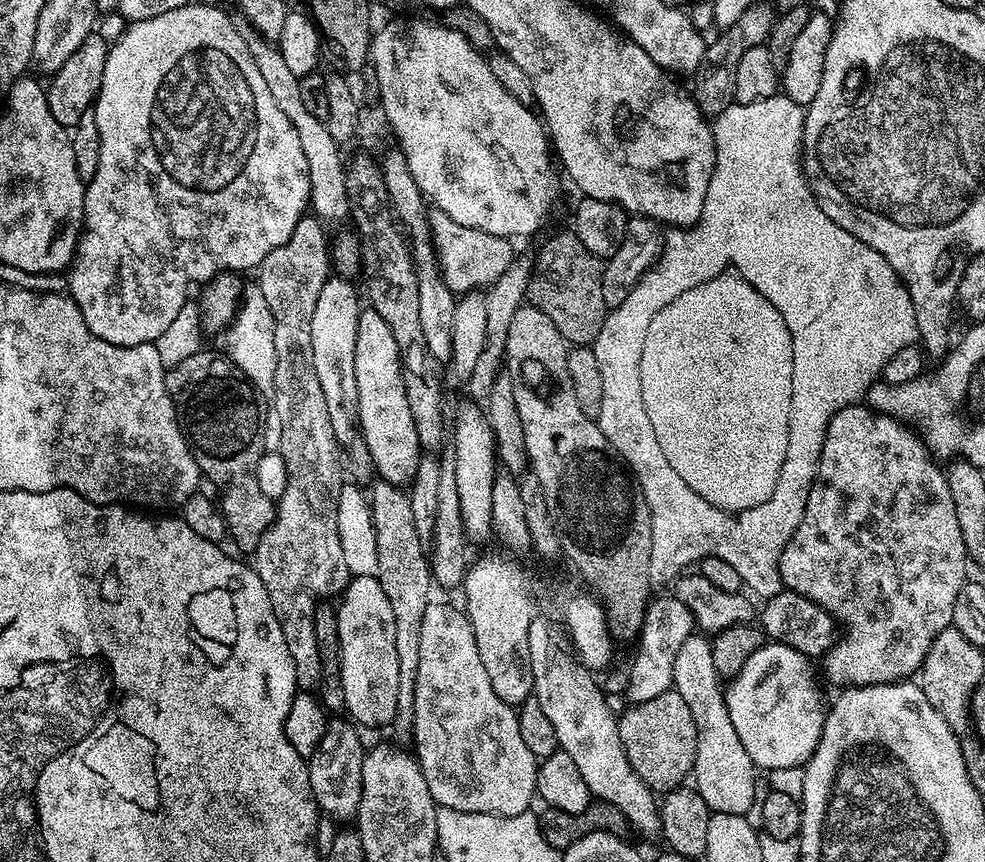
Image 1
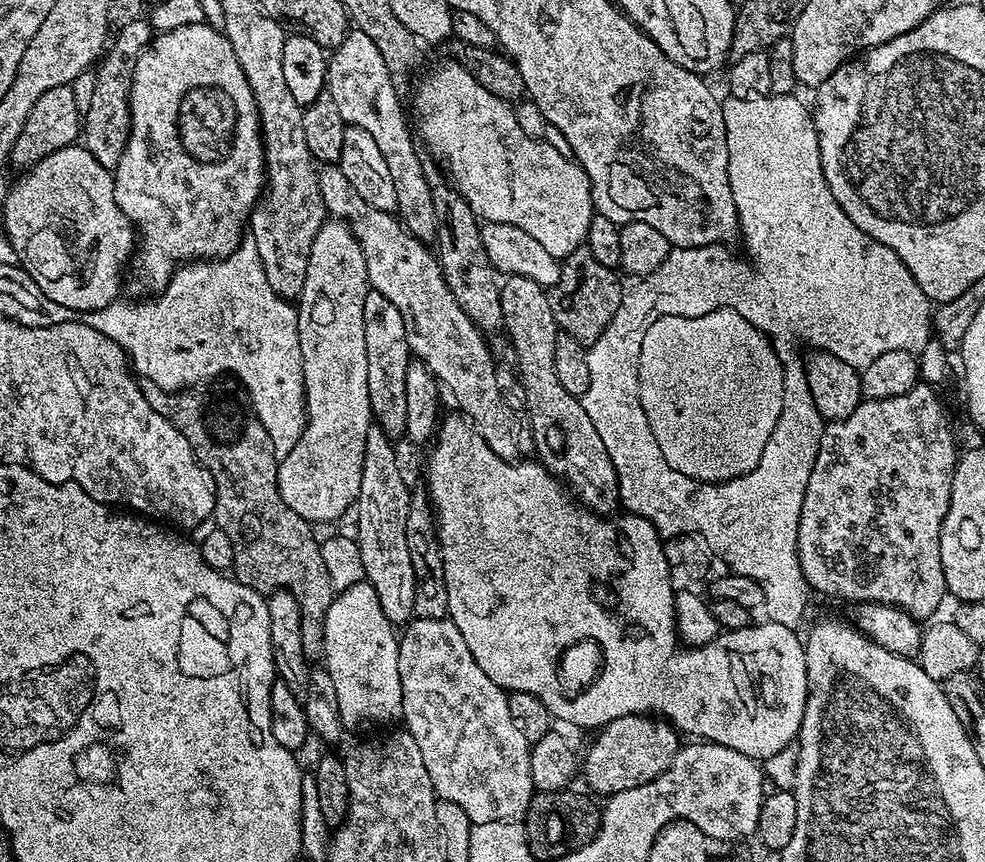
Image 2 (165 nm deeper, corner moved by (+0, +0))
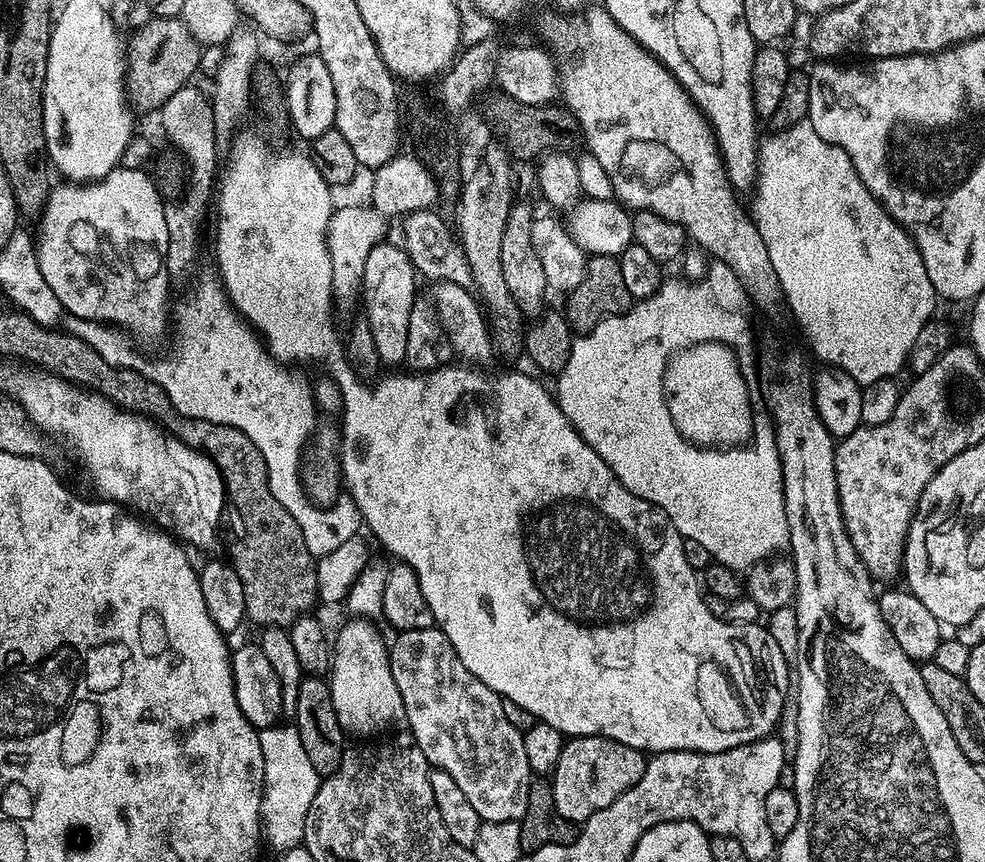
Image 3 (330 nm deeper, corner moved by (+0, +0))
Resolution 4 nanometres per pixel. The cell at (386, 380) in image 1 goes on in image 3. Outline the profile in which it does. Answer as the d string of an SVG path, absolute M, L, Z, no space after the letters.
M382 242L370 250L366 258L364 271L364 287L362 289L362 304L364 300L363 317L368 321L370 334L374 337L374 347L378 350L381 365L404 364L406 358L406 338L410 327L410 310L418 299L416 280L418 273L410 262L407 252L399 243Z

